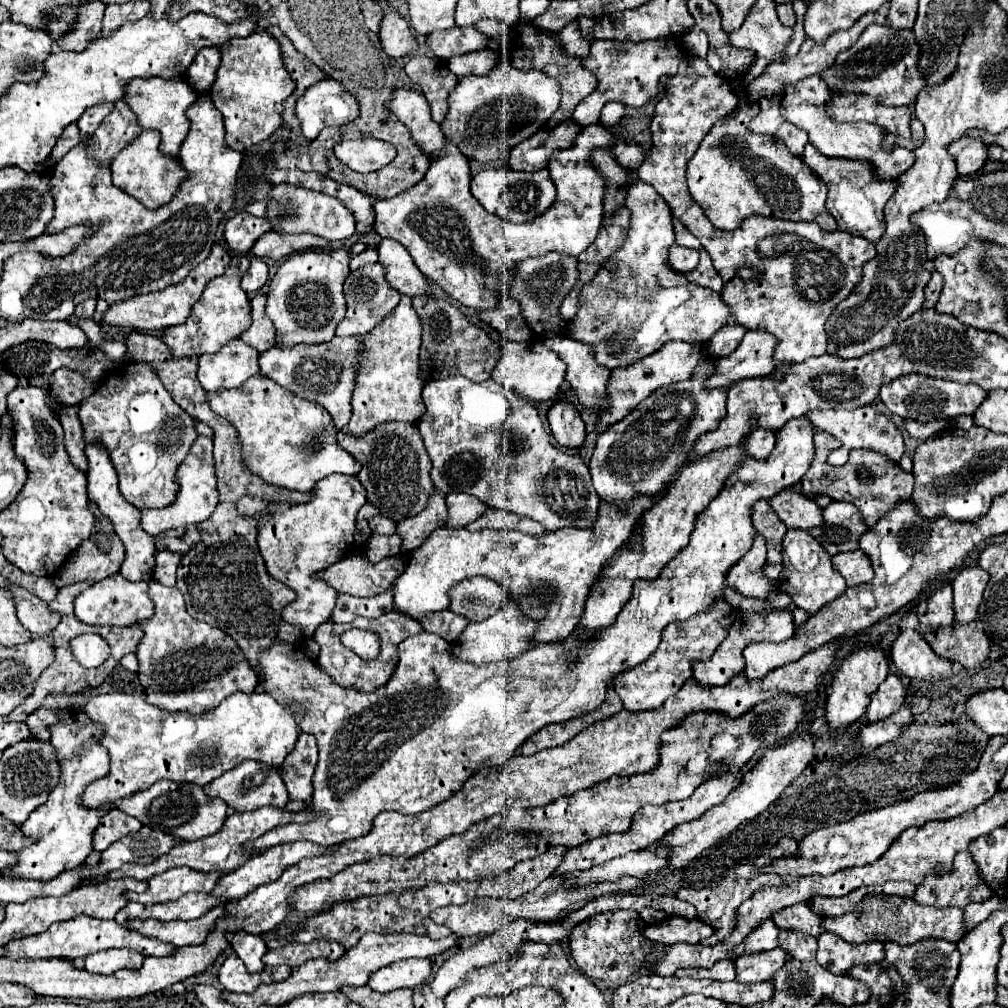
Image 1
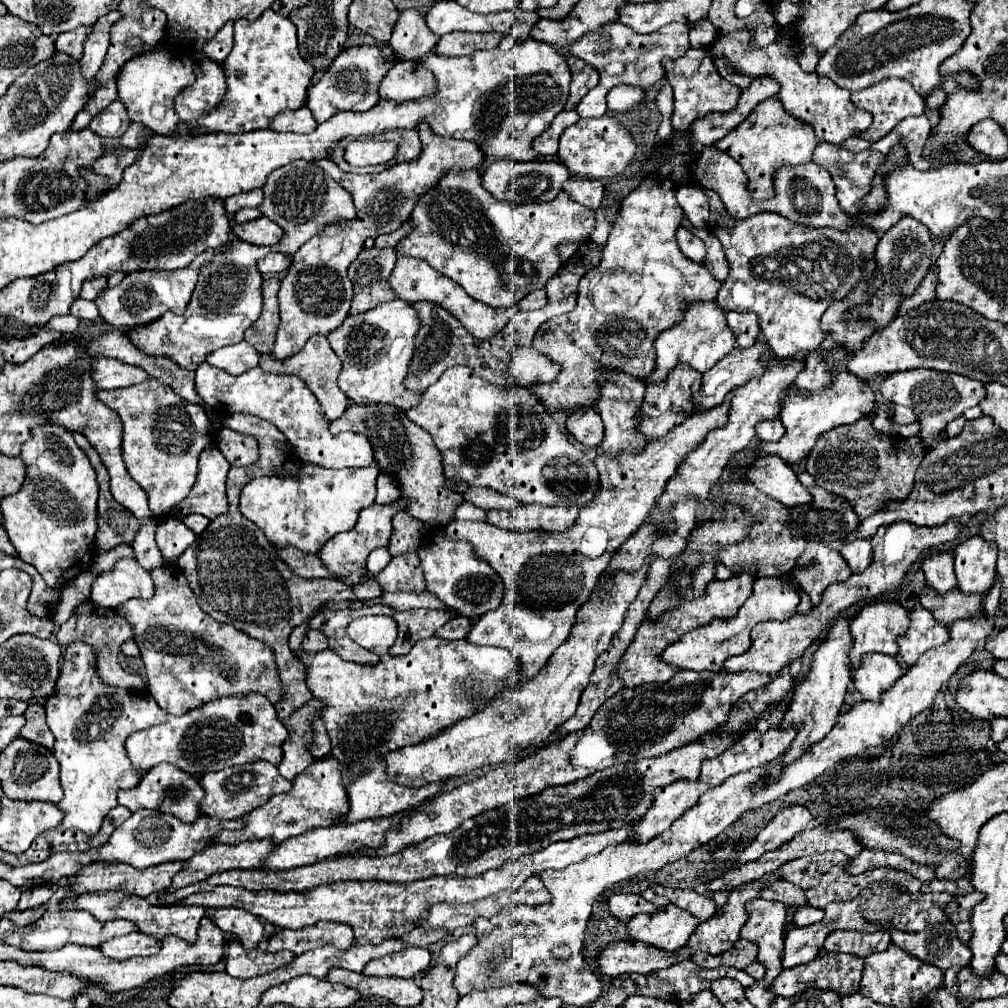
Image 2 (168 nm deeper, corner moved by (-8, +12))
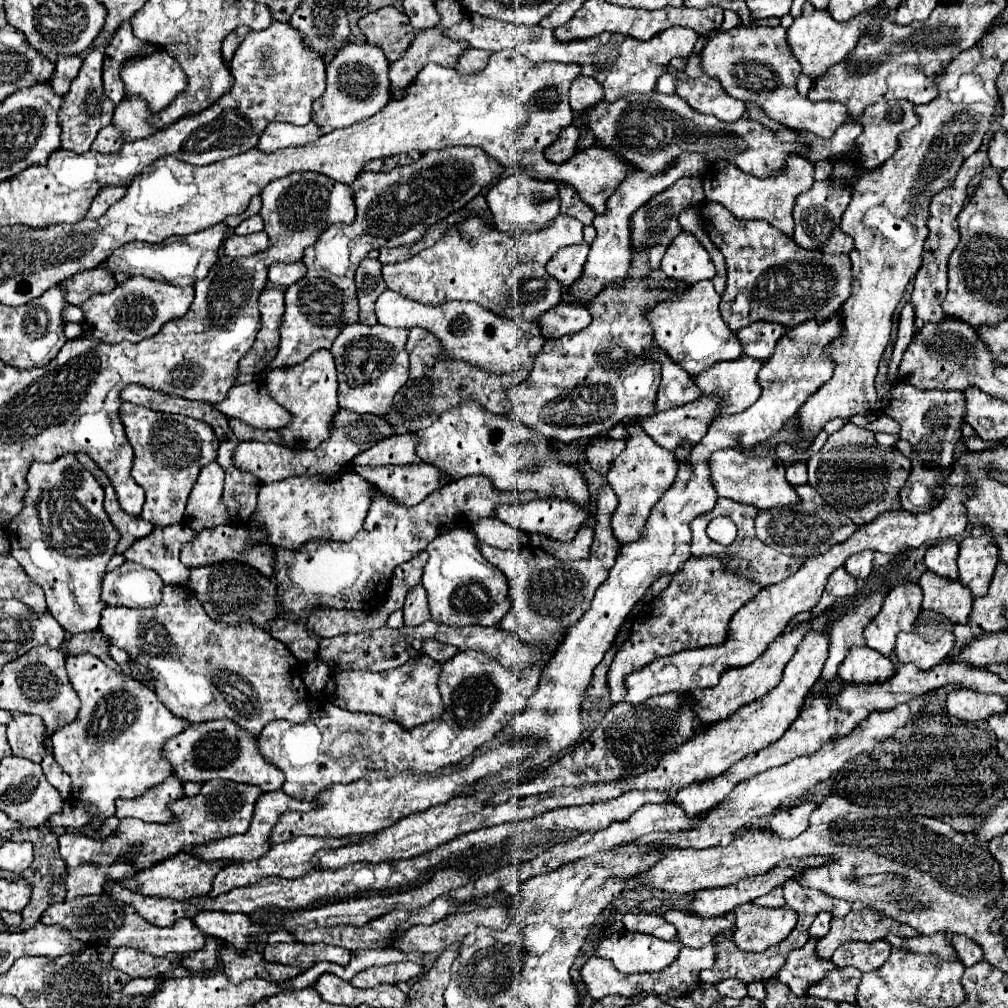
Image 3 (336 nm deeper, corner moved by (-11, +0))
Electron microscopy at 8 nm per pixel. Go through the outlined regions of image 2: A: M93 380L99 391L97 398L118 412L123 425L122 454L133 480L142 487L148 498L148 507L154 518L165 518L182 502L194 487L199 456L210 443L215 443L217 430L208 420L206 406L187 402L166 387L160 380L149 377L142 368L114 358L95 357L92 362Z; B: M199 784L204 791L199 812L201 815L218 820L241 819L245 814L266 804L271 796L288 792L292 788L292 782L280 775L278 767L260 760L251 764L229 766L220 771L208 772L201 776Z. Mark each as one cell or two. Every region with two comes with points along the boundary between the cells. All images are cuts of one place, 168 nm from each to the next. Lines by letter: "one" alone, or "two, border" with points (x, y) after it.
A: two, border (149, 378), (137, 384), (134, 383), (116, 389), (99, 389)
B: one

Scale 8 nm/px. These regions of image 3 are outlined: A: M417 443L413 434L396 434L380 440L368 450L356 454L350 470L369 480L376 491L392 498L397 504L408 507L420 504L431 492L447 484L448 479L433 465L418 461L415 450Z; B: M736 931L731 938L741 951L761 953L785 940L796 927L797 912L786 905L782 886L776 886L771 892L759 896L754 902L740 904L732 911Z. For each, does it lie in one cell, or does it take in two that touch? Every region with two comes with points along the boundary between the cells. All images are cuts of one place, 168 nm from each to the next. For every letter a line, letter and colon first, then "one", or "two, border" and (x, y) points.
A: two, border (417, 461), (376, 467), (352, 466)
B: two, border (753, 902), (771, 907), (786, 905)

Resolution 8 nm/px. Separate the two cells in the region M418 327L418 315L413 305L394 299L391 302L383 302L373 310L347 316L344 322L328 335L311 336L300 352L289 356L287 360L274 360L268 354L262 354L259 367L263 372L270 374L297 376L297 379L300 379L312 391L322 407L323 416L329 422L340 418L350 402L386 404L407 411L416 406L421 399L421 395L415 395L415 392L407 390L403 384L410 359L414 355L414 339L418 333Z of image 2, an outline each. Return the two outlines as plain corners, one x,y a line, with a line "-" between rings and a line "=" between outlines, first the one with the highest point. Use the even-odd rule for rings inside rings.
394,299
391,302
383,302
373,310
347,316
338,328
327,335
332,350
341,360
341,369
337,378
338,386
351,403
386,404
407,411
420,402
421,395
415,395
415,392
407,390
403,384
410,359
414,355
414,339
418,333
418,327
418,315
413,305
=
314,335
307,340
300,352
289,356
287,360
274,360
268,354
262,354
259,360
259,367
263,372
279,375
297,376
306,387
312,391
315,399
322,407
323,416
326,420
333,422
344,414
349,406
349,399
340,390
337,378
341,369
341,360
332,350
327,335

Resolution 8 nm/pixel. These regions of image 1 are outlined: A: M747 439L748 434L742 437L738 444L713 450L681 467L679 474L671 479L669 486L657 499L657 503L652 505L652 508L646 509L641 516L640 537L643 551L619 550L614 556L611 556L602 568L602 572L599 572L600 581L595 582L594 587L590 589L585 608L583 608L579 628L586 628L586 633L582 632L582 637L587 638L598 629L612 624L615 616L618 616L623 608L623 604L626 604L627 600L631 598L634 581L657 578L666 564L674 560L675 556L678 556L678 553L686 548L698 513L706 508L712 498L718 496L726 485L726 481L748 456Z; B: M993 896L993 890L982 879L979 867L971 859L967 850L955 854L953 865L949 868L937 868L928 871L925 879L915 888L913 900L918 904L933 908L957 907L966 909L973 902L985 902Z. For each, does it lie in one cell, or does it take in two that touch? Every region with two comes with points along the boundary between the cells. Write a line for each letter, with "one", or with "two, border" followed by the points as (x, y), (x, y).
A: one
B: one

